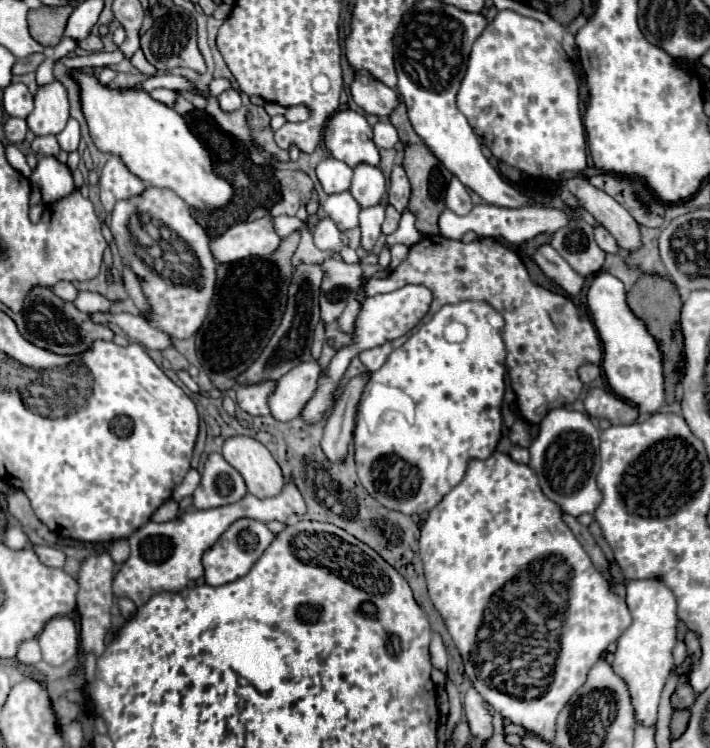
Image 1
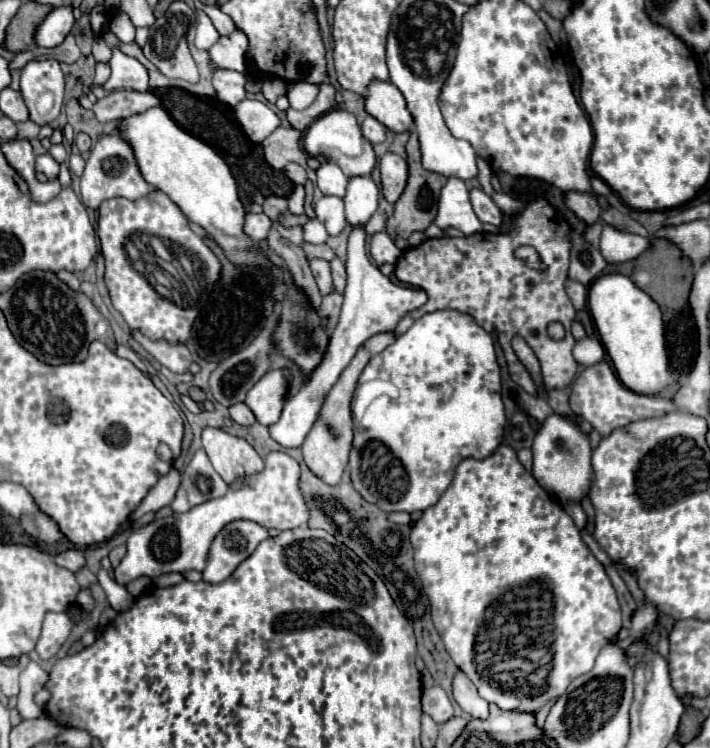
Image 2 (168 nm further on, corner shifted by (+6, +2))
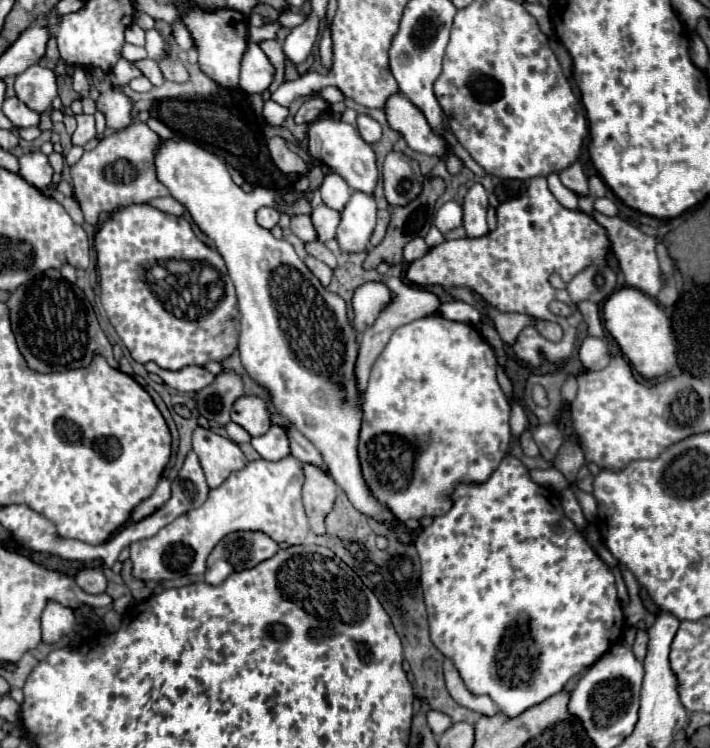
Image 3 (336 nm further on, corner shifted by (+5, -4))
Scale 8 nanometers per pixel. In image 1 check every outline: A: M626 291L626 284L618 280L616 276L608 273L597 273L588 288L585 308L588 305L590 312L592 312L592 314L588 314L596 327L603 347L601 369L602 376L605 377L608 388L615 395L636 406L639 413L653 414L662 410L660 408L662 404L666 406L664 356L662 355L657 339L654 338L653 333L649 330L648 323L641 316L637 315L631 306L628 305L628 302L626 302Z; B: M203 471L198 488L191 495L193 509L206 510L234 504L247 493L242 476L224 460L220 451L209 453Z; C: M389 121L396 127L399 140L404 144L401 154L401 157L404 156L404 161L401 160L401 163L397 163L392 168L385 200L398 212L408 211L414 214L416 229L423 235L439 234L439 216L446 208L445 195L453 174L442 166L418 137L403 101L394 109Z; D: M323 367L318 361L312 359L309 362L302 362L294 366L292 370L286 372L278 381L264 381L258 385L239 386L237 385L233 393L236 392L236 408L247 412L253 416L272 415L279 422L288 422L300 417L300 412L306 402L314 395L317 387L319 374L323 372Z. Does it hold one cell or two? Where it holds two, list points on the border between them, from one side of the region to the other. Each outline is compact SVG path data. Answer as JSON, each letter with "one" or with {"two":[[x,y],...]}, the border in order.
{"A":"one","B":"one","C":{"two":[[401,163],[410,186],[409,199],[405,210]]},"D":{"two":[[275,381],[273,388],[266,397],[269,414]]}}

